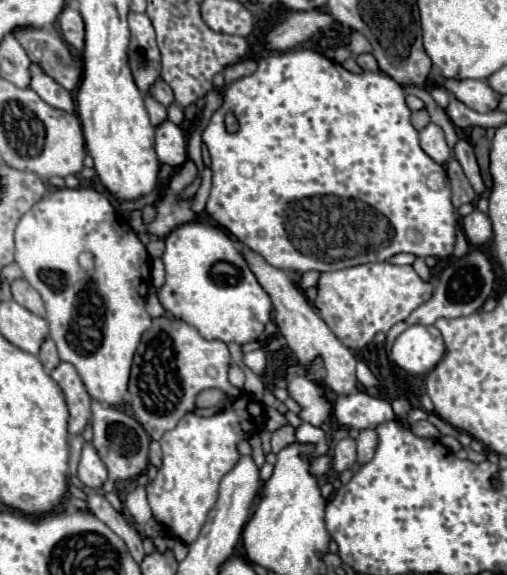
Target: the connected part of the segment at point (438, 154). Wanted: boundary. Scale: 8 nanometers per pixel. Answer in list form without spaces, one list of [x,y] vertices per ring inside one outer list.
[[[430,122],[424,130],[420,130],[420,146],[438,164],[446,164],[450,158],[450,148],[444,140],[444,130],[438,124]]]

